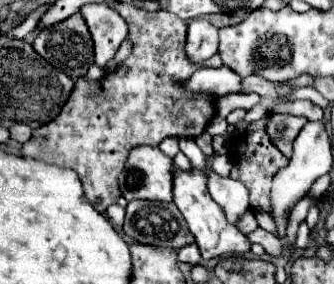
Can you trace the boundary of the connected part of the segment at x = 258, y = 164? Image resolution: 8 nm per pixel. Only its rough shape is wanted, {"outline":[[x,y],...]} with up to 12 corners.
{"outline":[[267,117],[249,123],[233,179],[249,189],[251,209],[271,213],[271,177],[287,157],[267,135]]}

